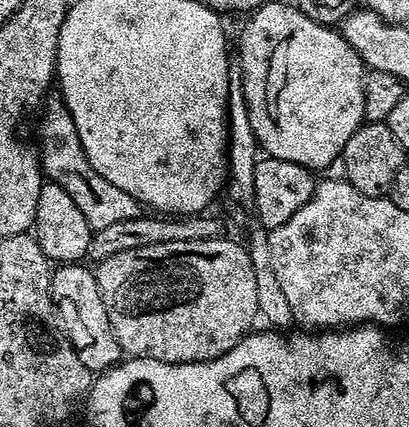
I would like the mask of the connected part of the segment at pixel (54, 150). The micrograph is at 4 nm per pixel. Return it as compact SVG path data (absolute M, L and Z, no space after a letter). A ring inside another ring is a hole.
M55 99L47 101L48 113L40 124L38 155L45 177L51 183L62 186L62 190L66 190L70 198L74 198L74 206L82 210L82 218L86 218L93 232L106 230L106 226L111 226L114 222L126 222L128 218L141 216L142 205L133 196L126 194L126 190L118 190L114 182L106 182L106 178L102 178L102 174L98 174L94 166L90 166L90 158L86 158L82 150L68 107L63 99Z

